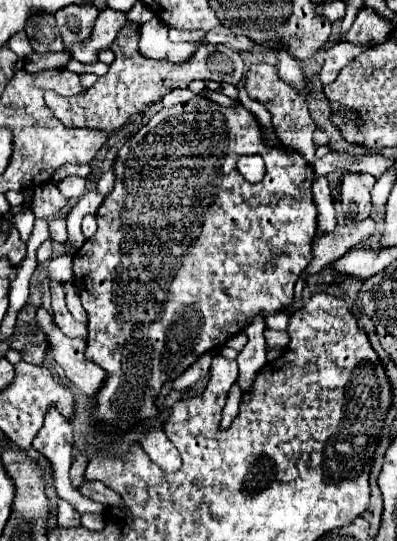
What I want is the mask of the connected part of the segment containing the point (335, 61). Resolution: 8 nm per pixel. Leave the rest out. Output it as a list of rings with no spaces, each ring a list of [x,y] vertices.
[[[340,42],[334,44],[325,56],[325,62],[319,73],[319,79],[323,85],[330,84],[334,82],[341,71],[345,62],[349,60],[354,60],[357,56],[371,48],[371,44],[365,46],[357,46],[348,42]]]

